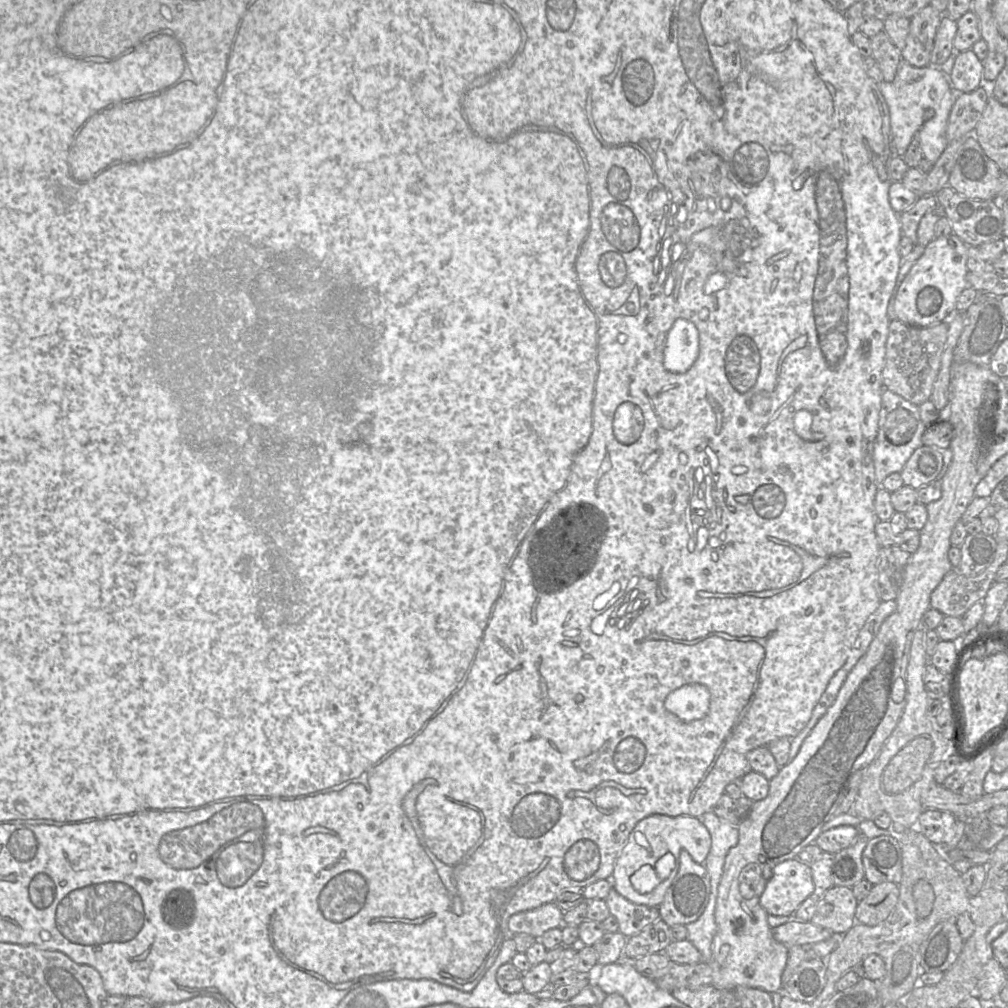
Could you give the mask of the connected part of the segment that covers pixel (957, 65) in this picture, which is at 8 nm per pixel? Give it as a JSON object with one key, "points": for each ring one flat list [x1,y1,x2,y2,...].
{"points":[[972,49,961,51,955,59,950,73,956,93,972,92,983,82,983,61]]}

